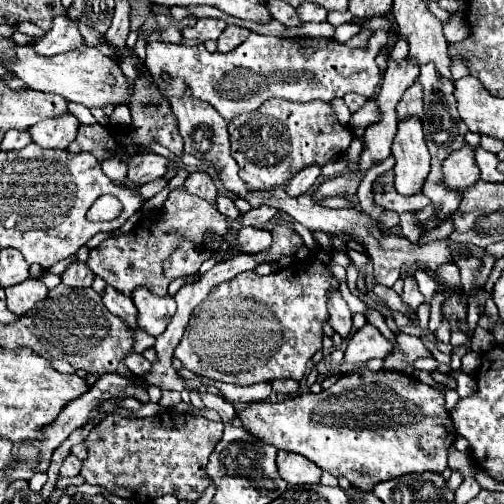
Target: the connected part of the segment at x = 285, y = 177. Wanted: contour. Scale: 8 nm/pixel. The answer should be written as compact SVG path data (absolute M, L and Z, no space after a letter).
M269 99L257 111L229 121L229 135L231 155L249 189L273 189L287 183L309 165L323 167L331 159L343 155L355 137L349 125L339 123L331 103L295 103L285 99Z

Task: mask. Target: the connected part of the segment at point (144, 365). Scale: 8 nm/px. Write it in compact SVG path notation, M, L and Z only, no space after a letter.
M131 353L131 355L125 355L123 359L125 359L125 367L129 367L133 375L145 375L151 371L151 363L143 355Z

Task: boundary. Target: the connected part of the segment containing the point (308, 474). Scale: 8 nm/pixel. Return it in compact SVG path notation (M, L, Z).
M279 451L277 467L279 467L279 475L285 481L289 481L291 487L317 485L323 473L315 463L309 463L303 455L293 455L289 451Z

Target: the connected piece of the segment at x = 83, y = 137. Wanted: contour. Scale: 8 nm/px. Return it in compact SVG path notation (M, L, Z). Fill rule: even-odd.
M143 74L135 82L133 95L131 95L131 115L133 115L133 123L127 129L115 129L115 127L103 127L99 123L95 125L81 125L77 139L71 143L69 151L79 153L79 151L89 151L93 153L99 161L111 159L111 157L121 157L123 161L131 159L133 153L141 153L141 151L151 151L151 143L161 143L165 145L169 151L173 151L177 157L183 155L183 143L181 143L181 135L179 133L177 119L173 119L173 111L169 107L169 103L163 99L159 99L161 93L153 86ZM157 99L159 105L153 105L149 101Z

